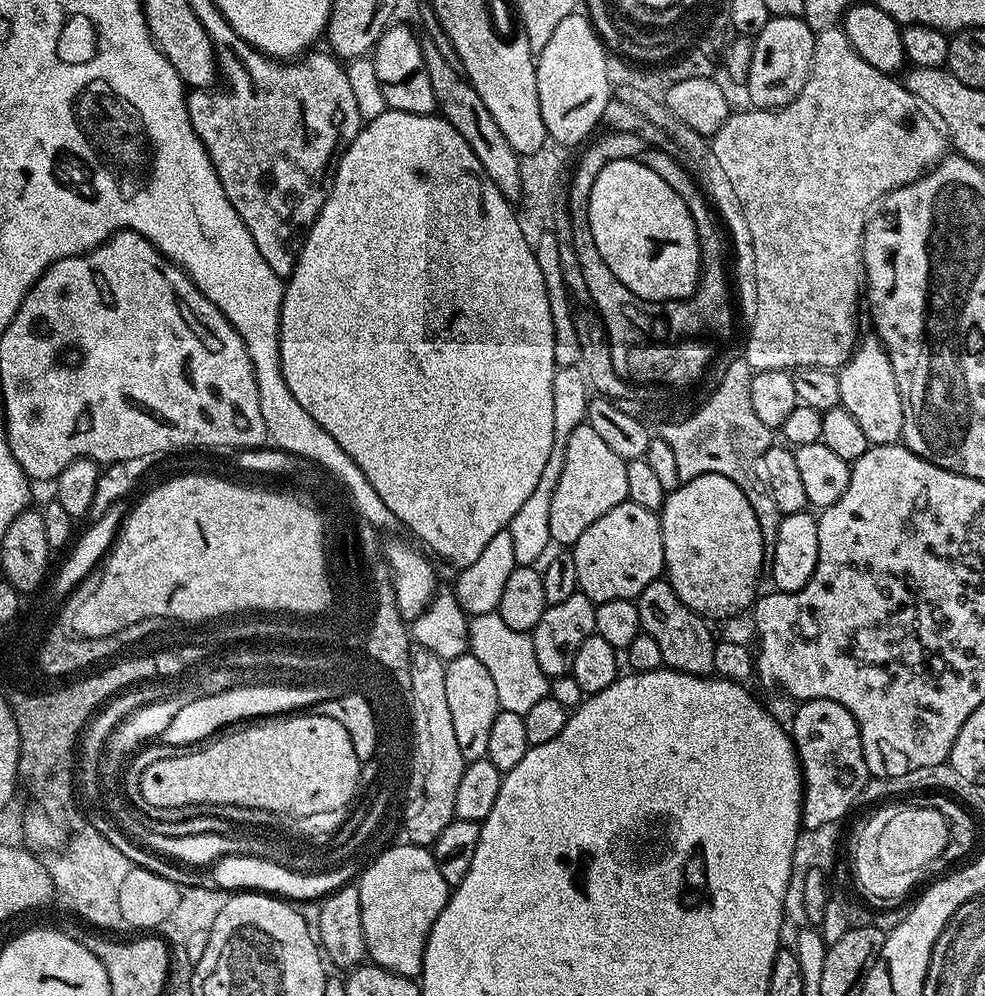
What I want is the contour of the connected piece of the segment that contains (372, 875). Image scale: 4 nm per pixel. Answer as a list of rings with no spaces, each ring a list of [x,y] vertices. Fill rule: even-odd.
[[[401,842],[388,848],[364,873],[358,876],[360,901],[362,902],[362,934],[366,938],[367,959],[379,968],[390,970],[399,976],[419,977],[424,969],[424,951],[430,930],[448,905],[450,886],[434,862],[431,851],[419,844]]]

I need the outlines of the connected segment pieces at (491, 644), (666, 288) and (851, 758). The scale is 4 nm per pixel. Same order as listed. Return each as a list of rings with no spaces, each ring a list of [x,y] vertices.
[[[497,611],[469,619],[468,646],[469,653],[478,658],[482,666],[489,671],[490,678],[497,687],[498,700],[503,711],[524,716],[535,703],[551,695],[551,679],[543,675],[541,667],[538,666],[531,635],[511,629],[502,621]]]
[[[639,158],[610,162],[602,167],[588,198],[594,246],[598,246],[598,254],[602,254],[614,278],[622,282],[626,290],[643,300],[684,300],[696,291],[696,283],[700,281],[700,247],[694,218],[686,202],[682,202],[654,170],[647,168]]]
[[[806,700],[792,716],[790,735],[796,745],[796,756],[800,759],[800,774],[804,778],[804,799],[800,802],[800,823],[804,828],[825,825],[826,822],[840,822],[852,808],[852,803],[860,800],[862,786],[868,781],[868,767],[862,750],[862,738],[858,722],[846,706],[833,700]]]

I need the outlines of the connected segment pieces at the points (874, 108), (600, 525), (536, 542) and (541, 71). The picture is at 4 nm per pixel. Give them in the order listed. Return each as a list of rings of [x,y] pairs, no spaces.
[[[825,26],[816,32],[816,49],[812,59],[812,73],[802,86],[802,94],[794,98],[784,108],[752,108],[748,112],[733,111],[726,123],[711,137],[710,153],[718,158],[723,172],[730,178],[734,191],[738,194],[741,210],[745,212],[749,223],[754,262],[742,264],[742,287],[736,290],[738,310],[742,312],[748,334],[748,345],[742,350],[742,356],[748,360],[749,366],[756,372],[762,370],[795,370],[806,366],[839,369],[852,355],[857,343],[856,307],[862,304],[862,241],[864,225],[870,219],[874,205],[895,188],[914,182],[931,168],[935,168],[946,155],[946,136],[941,125],[922,107],[920,99],[895,75],[875,69],[859,56],[851,45],[850,38],[843,27]]]
[[[631,502],[614,506],[614,510],[606,510],[606,514],[602,514],[602,518],[591,524],[582,538],[571,545],[570,555],[577,567],[579,591],[586,593],[593,602],[601,604],[607,600],[635,600],[641,590],[650,586],[650,582],[661,579],[664,572],[664,543],[659,515]]]
[[[578,366],[564,367],[559,369],[554,378],[554,446],[551,447],[549,461],[546,462],[545,469],[542,470],[542,475],[538,478],[538,484],[534,488],[533,494],[530,494],[529,498],[523,502],[521,509],[517,514],[514,514],[514,518],[508,527],[508,531],[512,536],[512,546],[514,546],[514,556],[517,565],[520,566],[532,566],[537,562],[536,560],[545,552],[546,546],[549,547],[551,540],[549,538],[550,528],[550,501],[553,497],[554,490],[557,488],[558,479],[561,478],[562,465],[565,461],[565,444],[569,441],[570,434],[573,433],[580,424],[585,423],[588,416],[588,405],[586,406],[586,386],[588,390],[588,384],[586,381],[585,373],[583,369]]]
[[[584,14],[562,18],[554,34],[550,34],[550,42],[546,42],[544,49],[536,56],[536,81],[542,122],[546,122],[549,137],[553,141],[557,140],[557,145],[583,145],[597,131],[596,120],[598,124],[610,99],[606,78],[606,62],[609,57],[603,41],[592,27],[592,21]]]

